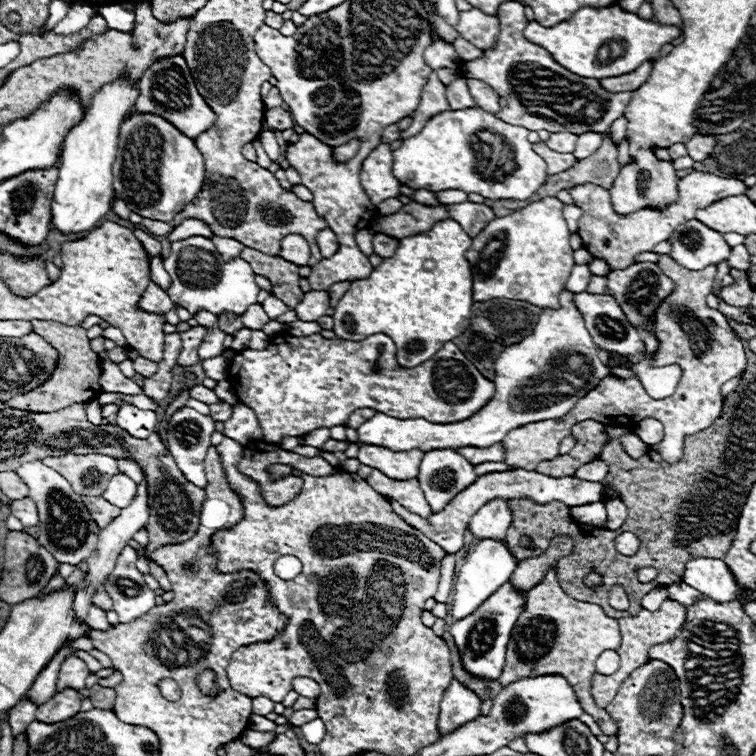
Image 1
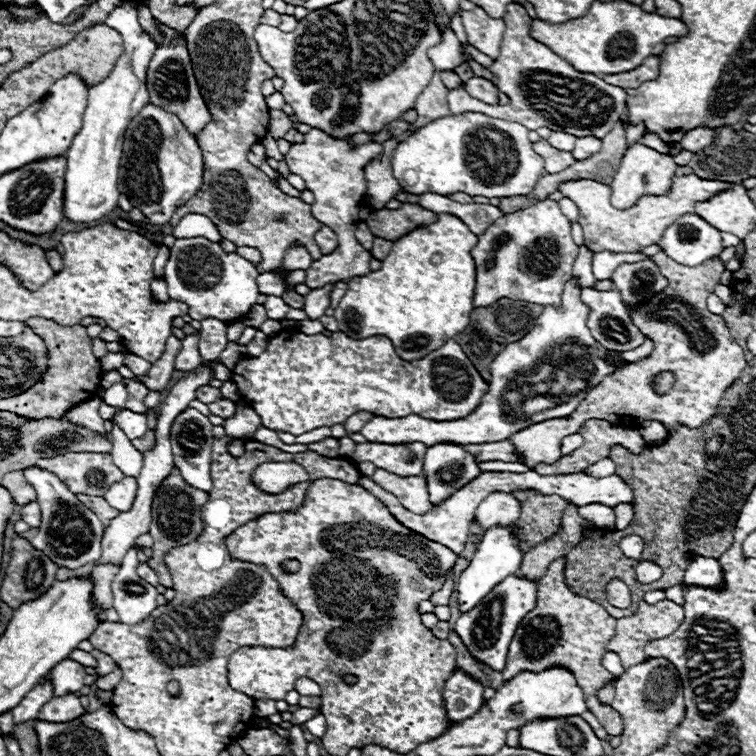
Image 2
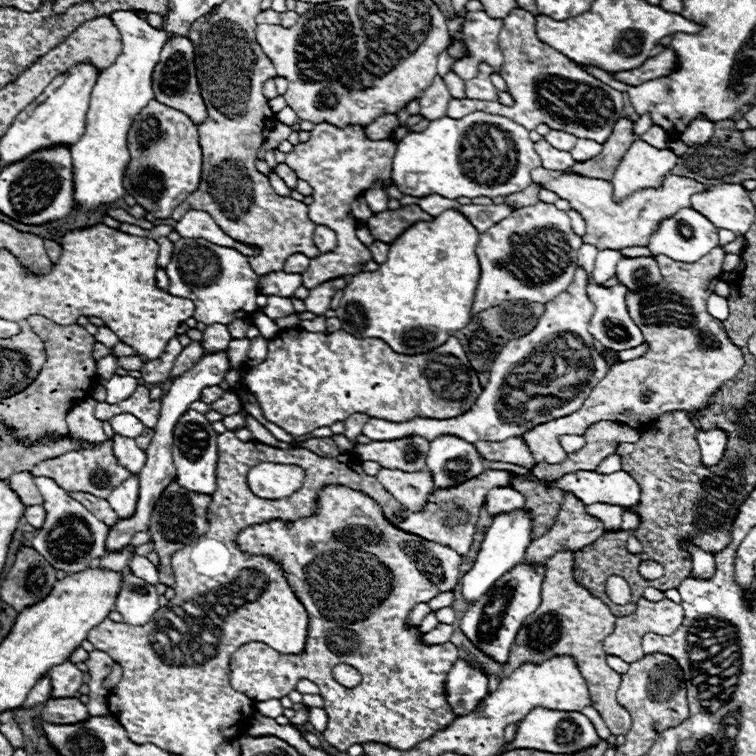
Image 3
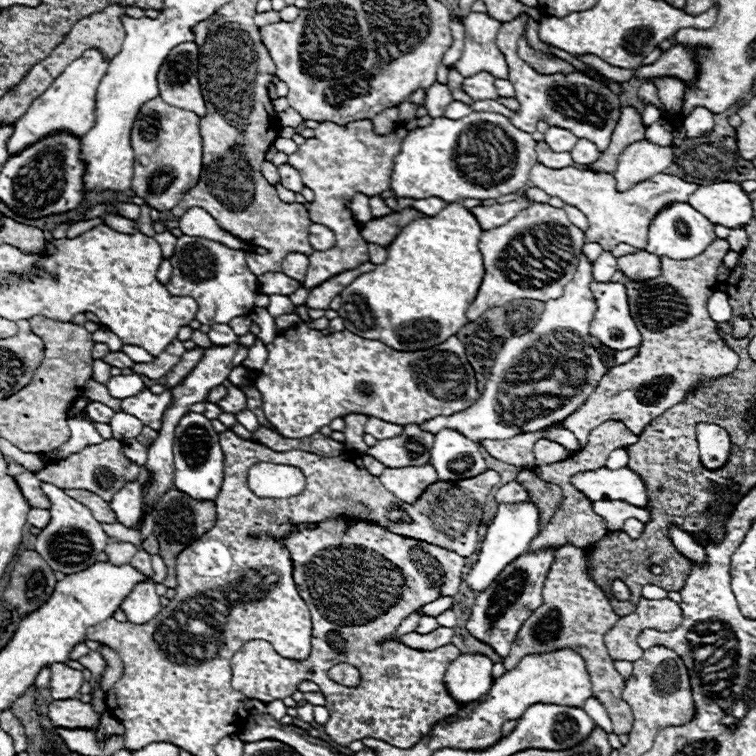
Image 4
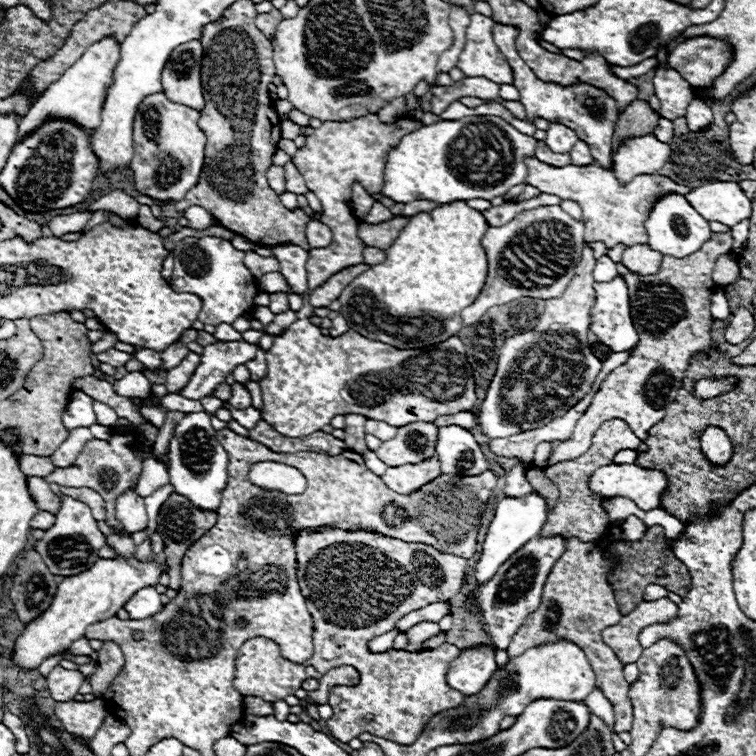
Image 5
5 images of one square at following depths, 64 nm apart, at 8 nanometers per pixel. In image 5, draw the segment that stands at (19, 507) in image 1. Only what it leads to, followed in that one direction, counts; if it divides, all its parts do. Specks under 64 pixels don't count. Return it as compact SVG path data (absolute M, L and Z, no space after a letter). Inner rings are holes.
M40 510L40 512L30 520L30 526L32 526L32 528L40 528L40 530L48 530L52 524L54 524L54 514L44 512L44 510Z

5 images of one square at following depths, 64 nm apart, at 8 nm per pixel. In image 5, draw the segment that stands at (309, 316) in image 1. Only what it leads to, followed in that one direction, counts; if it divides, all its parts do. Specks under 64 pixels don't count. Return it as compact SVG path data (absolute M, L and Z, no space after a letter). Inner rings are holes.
M358 264L358 266L350 266L344 268L342 272L334 274L330 280L326 280L322 286L310 290L310 304L314 308L322 308L322 306L330 306L332 300L336 300L340 296L340 292L344 290L346 284L350 284L356 276L360 276L362 272L366 272L370 266L368 264Z

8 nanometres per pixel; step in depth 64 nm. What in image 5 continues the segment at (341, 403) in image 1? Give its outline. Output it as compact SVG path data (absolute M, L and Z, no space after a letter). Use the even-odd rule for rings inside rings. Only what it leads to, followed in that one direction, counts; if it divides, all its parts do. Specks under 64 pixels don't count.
M308 294L304 296L304 306L296 312L298 314L298 320L288 326L282 334L278 334L274 338L274 344L272 348L268 350L266 354L266 362L268 362L268 372L266 376L258 382L260 388L262 388L262 398L264 398L264 406L262 406L262 420L266 420L274 430L278 430L282 436L288 436L288 438L302 438L302 436L310 436L312 432L318 432L322 430L324 424L330 424L330 420L338 414L346 416L346 414L362 414L366 418L374 418L374 420L382 420L386 424L392 424L392 426L404 426L404 424L410 424L410 422L432 422L436 420L438 416L444 416L444 414L456 414L460 410L470 410L474 404L476 404L476 386L474 386L474 372L466 360L466 346L462 344L462 340L458 336L452 336L448 340L444 340L444 344L436 344L432 348L418 348L418 350L400 350L400 348L392 348L384 342L378 342L378 340L368 340L364 336L360 336L358 332L344 332L342 336L324 336L320 334L320 328L310 324L308 318L314 316L312 314L312 306L308 304Z

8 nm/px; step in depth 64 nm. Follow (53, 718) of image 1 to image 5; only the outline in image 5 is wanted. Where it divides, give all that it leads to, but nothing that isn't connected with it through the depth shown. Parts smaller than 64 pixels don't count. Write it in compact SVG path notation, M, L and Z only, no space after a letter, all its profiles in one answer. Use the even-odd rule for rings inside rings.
M96 698L92 702L56 702L54 706L56 718L62 722L62 726L84 740L92 740L100 724L104 722L104 714L108 714L108 708L104 700Z

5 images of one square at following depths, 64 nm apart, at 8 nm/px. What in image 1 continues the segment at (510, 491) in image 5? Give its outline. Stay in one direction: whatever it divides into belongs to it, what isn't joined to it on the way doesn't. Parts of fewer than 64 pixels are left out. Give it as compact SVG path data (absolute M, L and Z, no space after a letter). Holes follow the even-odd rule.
M492 500L484 508L480 508L480 512L476 512L476 516L472 516L468 528L470 528L472 536L478 540L492 538L492 540L506 542L506 530L510 526L510 518L512 518L512 514L510 514L508 502Z

